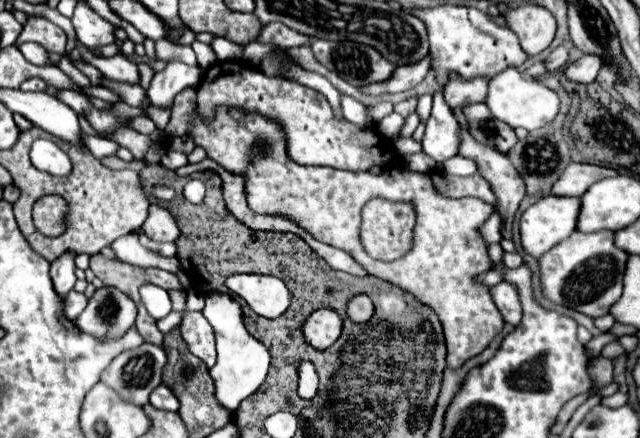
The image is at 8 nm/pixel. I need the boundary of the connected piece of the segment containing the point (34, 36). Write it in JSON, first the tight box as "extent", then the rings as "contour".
{"extent":[17,16,67,54],"contour":[[[29,16],[21,36],[17,38],[17,44],[23,44],[23,42],[39,42],[49,50],[49,53],[65,54],[67,34],[47,18]]]}

